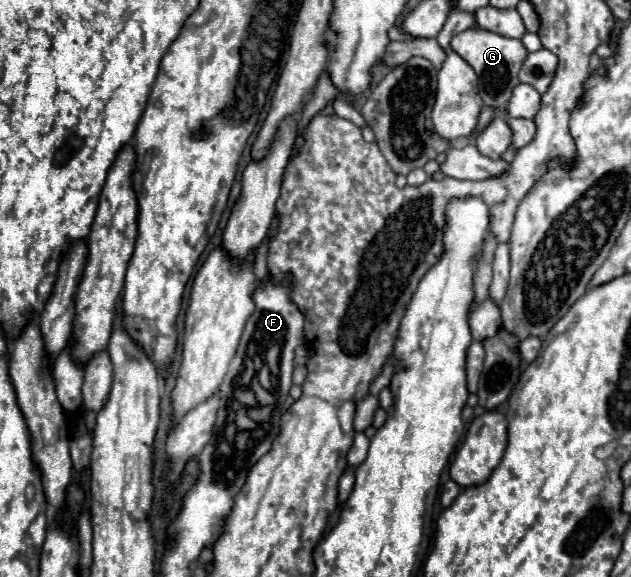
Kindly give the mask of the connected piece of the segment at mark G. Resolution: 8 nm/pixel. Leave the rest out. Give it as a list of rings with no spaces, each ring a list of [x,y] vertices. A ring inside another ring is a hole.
[[[470,28],[470,30],[454,36],[450,46],[456,54],[460,54],[460,58],[464,58],[474,68],[474,72],[480,80],[478,88],[480,88],[482,104],[496,110],[496,114],[506,116],[508,102],[512,98],[512,90],[520,84],[518,72],[520,72],[520,68],[528,56],[522,42],[516,38],[504,38],[504,36],[498,36],[494,32],[486,32],[480,28]]]

